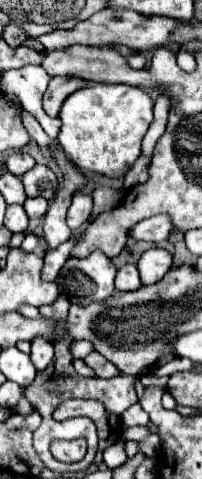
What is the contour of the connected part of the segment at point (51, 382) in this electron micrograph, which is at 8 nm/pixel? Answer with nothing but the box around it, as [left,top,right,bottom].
[24,338,138,418]

